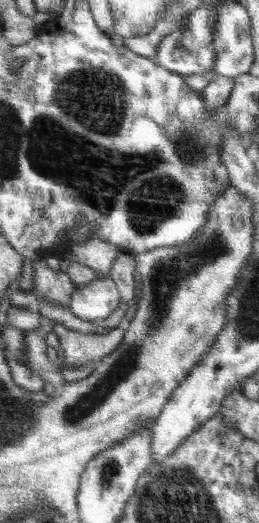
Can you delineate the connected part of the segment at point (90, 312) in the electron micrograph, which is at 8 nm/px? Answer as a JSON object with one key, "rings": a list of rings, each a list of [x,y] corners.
{"rings":[[[100,276],[76,287],[70,309],[82,321],[98,322],[107,318],[118,307],[120,300],[114,280],[110,276]]]}

